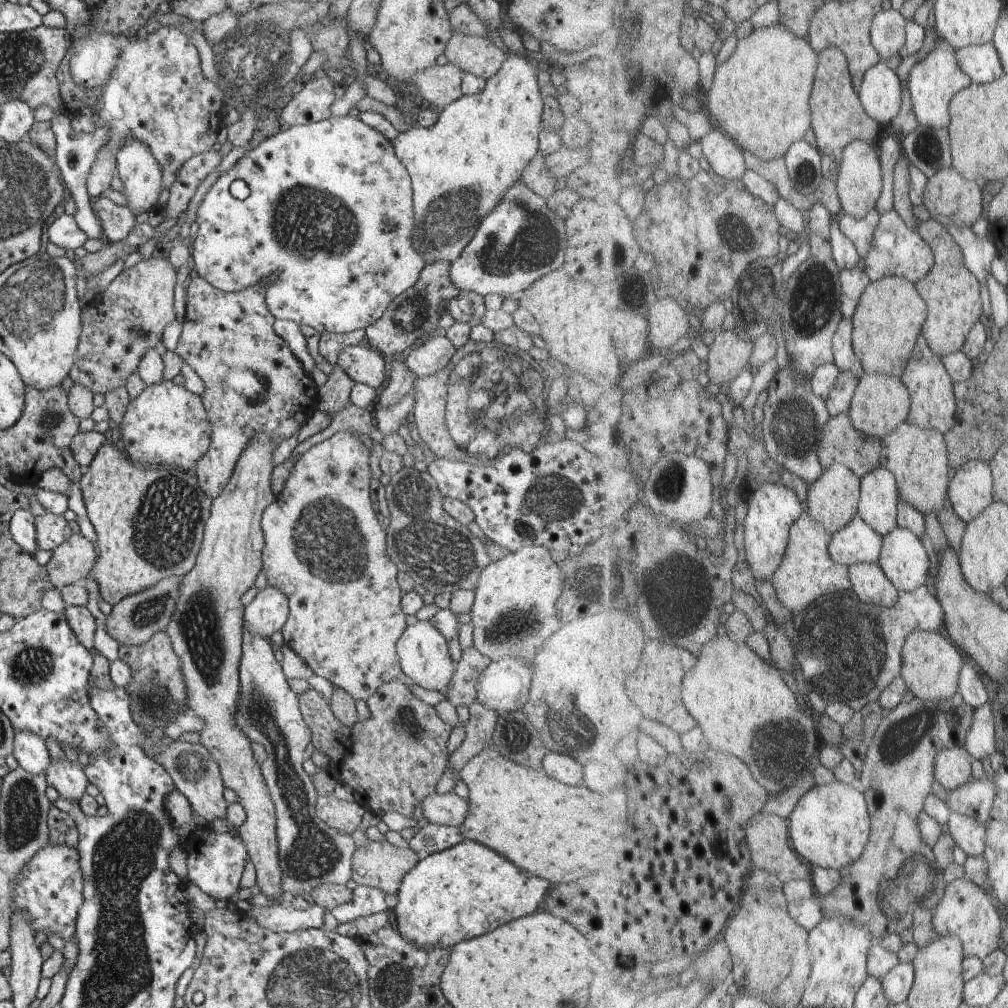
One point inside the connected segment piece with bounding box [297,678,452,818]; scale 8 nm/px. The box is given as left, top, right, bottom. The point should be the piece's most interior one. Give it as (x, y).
(393, 757)

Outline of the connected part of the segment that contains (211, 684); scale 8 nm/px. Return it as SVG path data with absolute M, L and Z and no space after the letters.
M270 436L255 437L238 459L228 484L211 504L210 514L203 530L202 550L196 558L196 566L188 572L178 586L178 600L174 606L167 628L164 630L170 637L173 650L180 658L180 671L186 684L186 700L188 712L202 718L204 728L200 731L200 744L210 752L212 760L220 768L220 776L225 788L236 792L238 802L244 807L246 820L237 828L238 836L247 848L249 860L252 860L257 874L257 884L262 892L270 898L279 899L282 891L282 868L278 858L278 838L276 834L275 806L265 783L261 766L252 755L251 740L240 732L234 724L234 714L238 708L240 696L239 664L242 656L243 614L242 596L254 586L258 574L263 570L262 550L264 550L264 532L261 528L261 516L264 510L276 500L272 492L270 477L275 463L272 454L278 448L276 442L271 442Z

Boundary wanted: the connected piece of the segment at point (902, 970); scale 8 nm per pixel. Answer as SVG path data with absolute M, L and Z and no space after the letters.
M900 963L886 975L884 981L886 994L894 1005L909 1001L917 981L915 963Z

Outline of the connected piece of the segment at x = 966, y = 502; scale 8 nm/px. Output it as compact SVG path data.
M982 459L970 460L956 471L951 497L966 522L974 522L995 503L995 486L993 466Z

